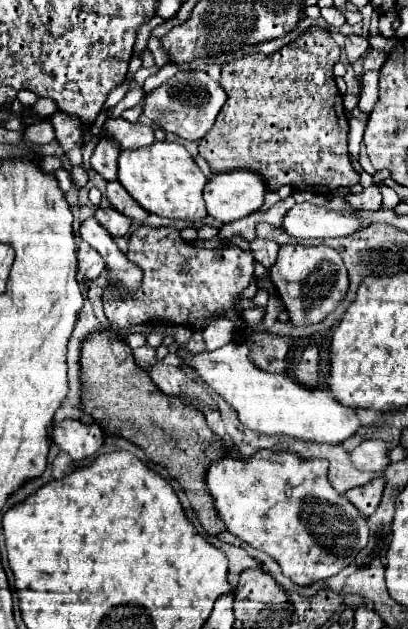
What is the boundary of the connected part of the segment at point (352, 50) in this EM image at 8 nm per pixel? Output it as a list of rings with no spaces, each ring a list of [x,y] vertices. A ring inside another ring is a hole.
[[[347,36],[345,38],[345,54],[347,54],[349,62],[355,62],[357,58],[361,58],[367,48],[369,48],[369,42],[363,36]]]

